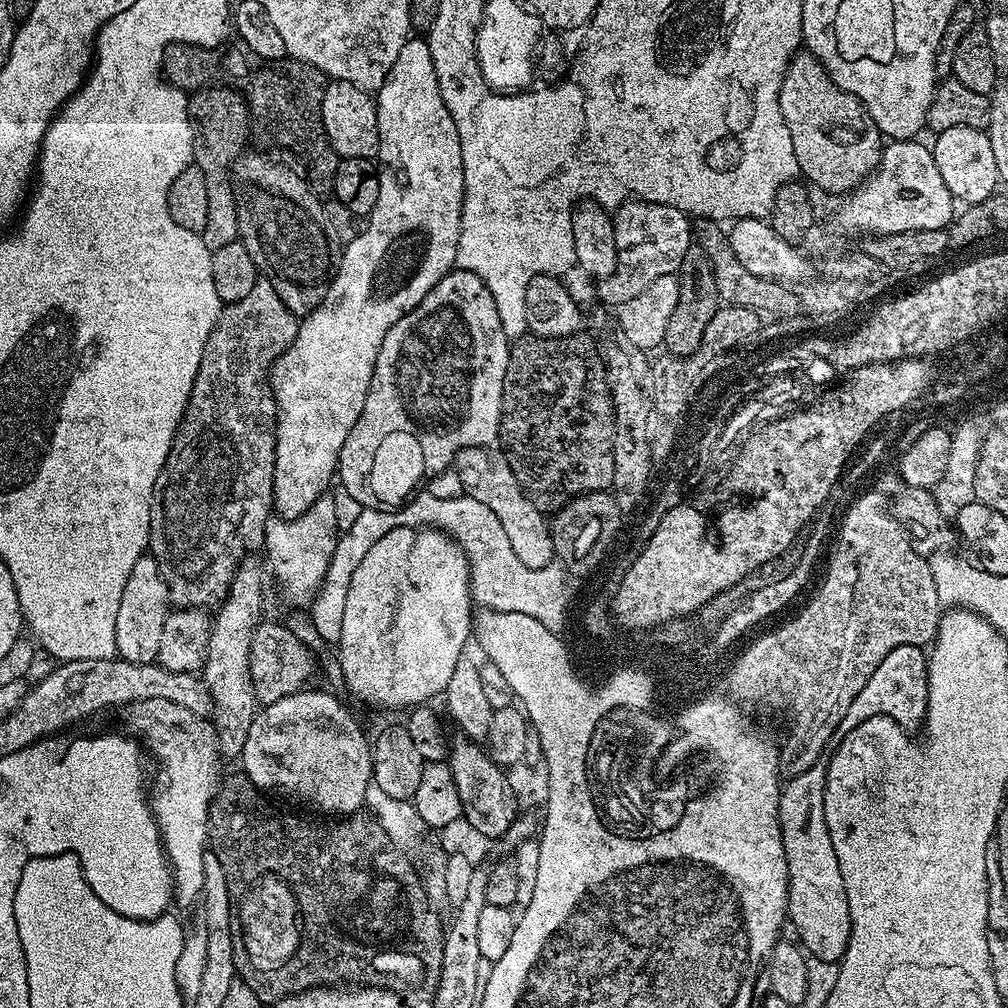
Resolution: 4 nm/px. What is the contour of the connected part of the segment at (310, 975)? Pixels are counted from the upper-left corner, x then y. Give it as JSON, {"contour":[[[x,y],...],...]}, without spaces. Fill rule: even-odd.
{"contour":[[[237,774],[223,781],[216,789],[216,796],[208,808],[208,827],[210,829],[210,852],[216,855],[220,863],[223,887],[232,884],[232,893],[227,896],[240,896],[240,888],[256,876],[256,872],[264,872],[264,868],[276,868],[276,872],[284,872],[284,876],[292,876],[296,880],[296,892],[300,892],[300,904],[304,904],[304,916],[308,916],[308,936],[304,935],[303,943],[296,948],[296,953],[284,964],[277,968],[270,968],[267,972],[249,971],[246,983],[252,987],[254,994],[265,1005],[275,1005],[276,1001],[293,996],[295,992],[304,992],[307,988],[318,988],[321,986],[340,986],[345,982],[368,982],[371,976],[389,976],[400,984],[428,984],[434,986],[439,980],[439,971],[442,970],[443,942],[446,924],[440,921],[438,913],[432,909],[433,897],[428,895],[427,888],[421,873],[412,869],[412,864],[403,856],[401,849],[390,839],[388,831],[380,825],[379,820],[371,814],[349,814],[343,818],[333,819],[333,824],[319,824],[316,820],[303,820],[300,816],[283,816],[275,812],[270,805],[264,804],[261,789],[258,789],[248,780],[247,776]]]}

